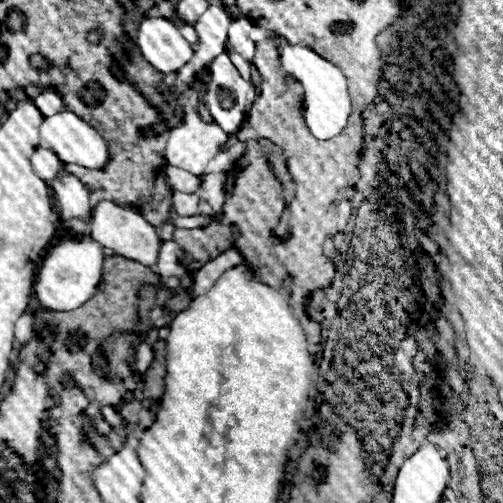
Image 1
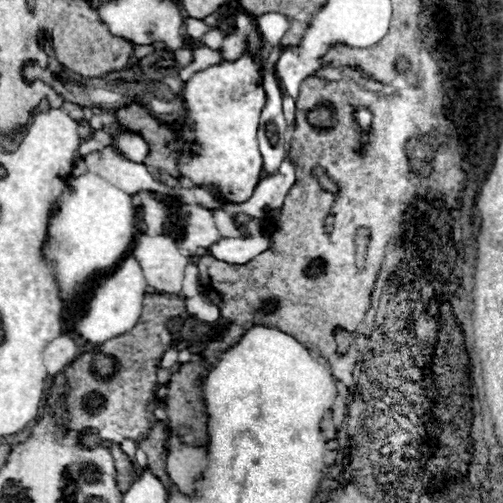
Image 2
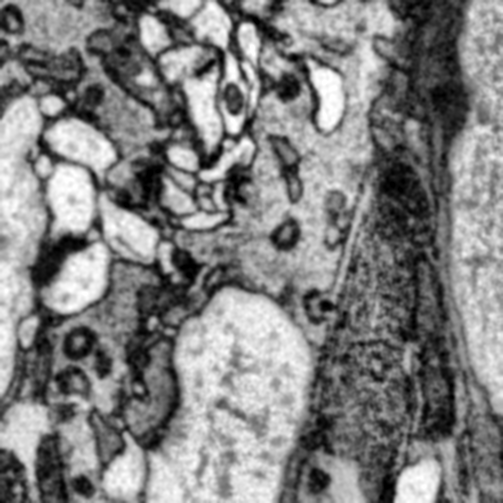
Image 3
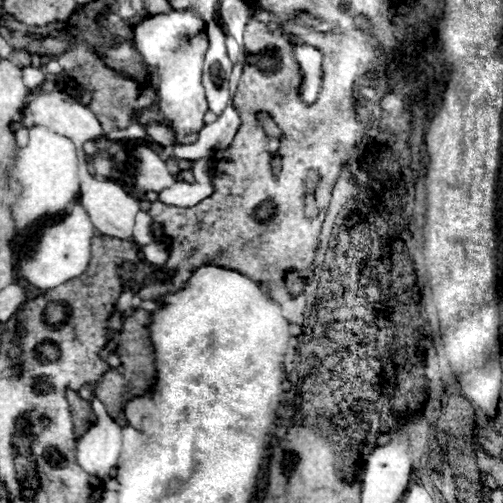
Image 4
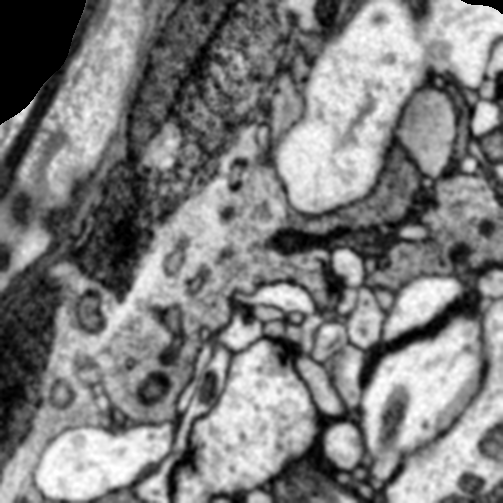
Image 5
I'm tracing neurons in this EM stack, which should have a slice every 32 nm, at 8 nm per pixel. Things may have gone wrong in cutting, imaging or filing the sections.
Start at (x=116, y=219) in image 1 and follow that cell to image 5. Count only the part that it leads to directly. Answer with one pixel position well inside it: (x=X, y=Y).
(x=364, y=322)

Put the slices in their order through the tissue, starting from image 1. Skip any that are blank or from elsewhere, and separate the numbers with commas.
1, 3, 4, 2, 5

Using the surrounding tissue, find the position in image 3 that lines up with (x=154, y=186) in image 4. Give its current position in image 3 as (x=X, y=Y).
(x=176, y=213)

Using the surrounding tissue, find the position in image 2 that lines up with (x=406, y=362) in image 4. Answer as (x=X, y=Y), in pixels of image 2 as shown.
(x=451, y=422)

